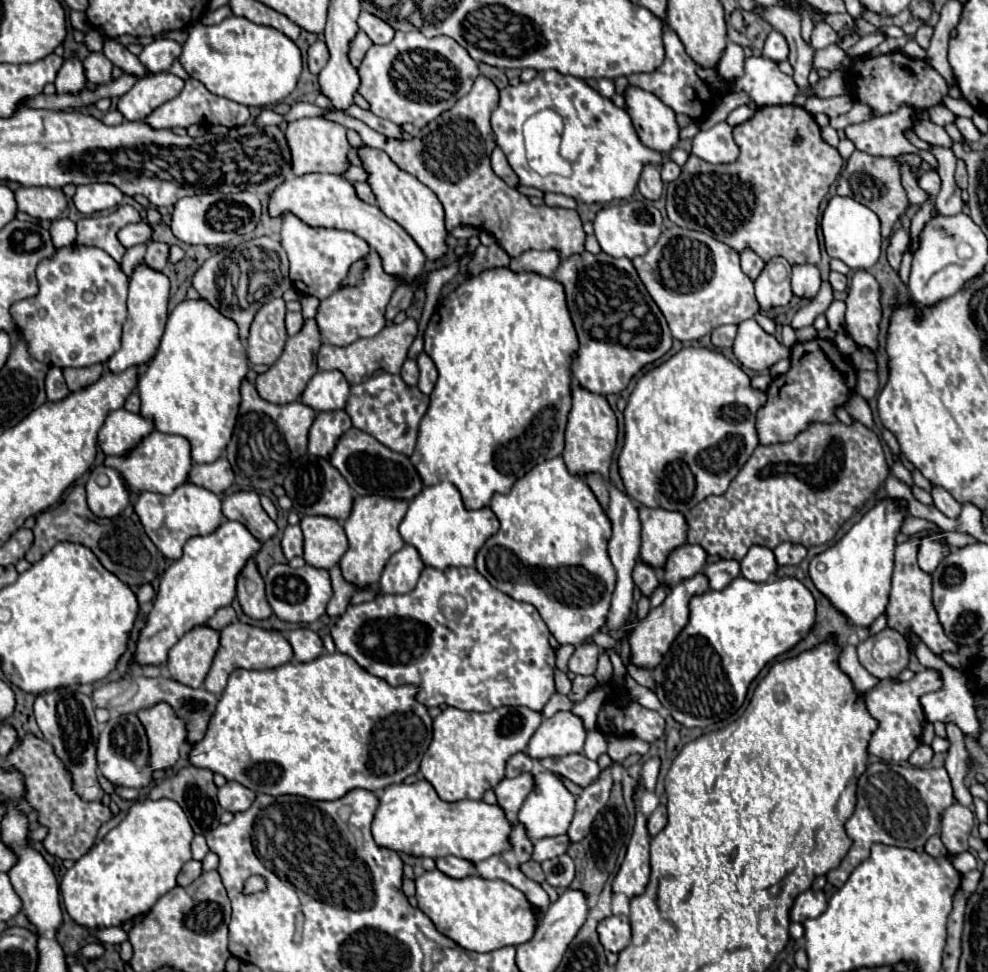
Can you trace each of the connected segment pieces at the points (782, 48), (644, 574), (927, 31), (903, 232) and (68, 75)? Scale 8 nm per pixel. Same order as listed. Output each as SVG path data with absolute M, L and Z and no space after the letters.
M771 31L763 45L763 57L771 59L775 63L781 63L787 59L787 55L789 55L789 47L787 47L785 37L779 31Z
M639 559L639 563L635 565L635 571L633 571L633 581L641 589L643 595L653 595L653 591L659 585L659 575L651 565L647 565Z
M923 23L923 25L917 29L917 33L915 33L915 41L917 41L923 49L927 49L927 47L929 47L929 39L931 39L931 35L933 35L933 27Z
M899 227L893 231L891 239L889 239L889 245L887 245L886 256L889 264L895 271L899 271L901 266L901 255L905 251L909 243L909 233L905 227Z
M69 57L65 61L65 65L59 69L55 87L57 87L57 93L71 93L71 95L75 95L75 91L83 91L87 87L83 63L77 57Z

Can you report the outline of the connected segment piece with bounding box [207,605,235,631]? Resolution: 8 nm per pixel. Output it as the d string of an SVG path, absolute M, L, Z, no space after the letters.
M229 605L229 607L221 607L221 609L207 621L207 625L213 627L213 629L217 629L217 631L221 631L221 629L223 629L225 625L229 625L233 619L235 619L235 609Z

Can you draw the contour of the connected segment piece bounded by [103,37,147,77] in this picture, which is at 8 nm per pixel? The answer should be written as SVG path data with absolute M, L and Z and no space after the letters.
M105 37L105 49L103 49L103 53L107 55L107 59L109 59L115 67L119 67L119 69L121 69L123 73L127 73L127 75L143 77L143 75L147 73L147 69L139 63L139 59L137 59L131 51L127 51L125 45L115 43L115 41L109 39L109 37Z

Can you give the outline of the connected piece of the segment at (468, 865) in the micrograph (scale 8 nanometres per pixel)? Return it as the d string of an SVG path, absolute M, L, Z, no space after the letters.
M453 855L437 859L437 869L443 871L445 875L449 875L449 877L455 877L455 879L463 879L467 875L477 873L477 869L475 869L475 865L471 861L459 859L459 857L453 857Z

